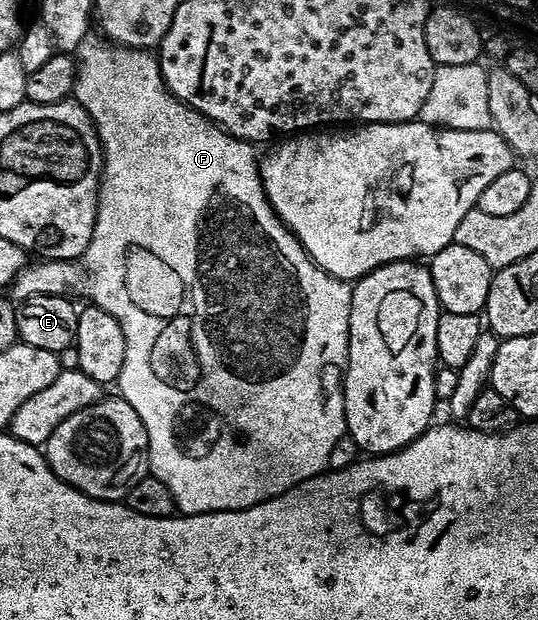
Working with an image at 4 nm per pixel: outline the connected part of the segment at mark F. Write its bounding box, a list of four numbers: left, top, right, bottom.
[72,38,353,515]

